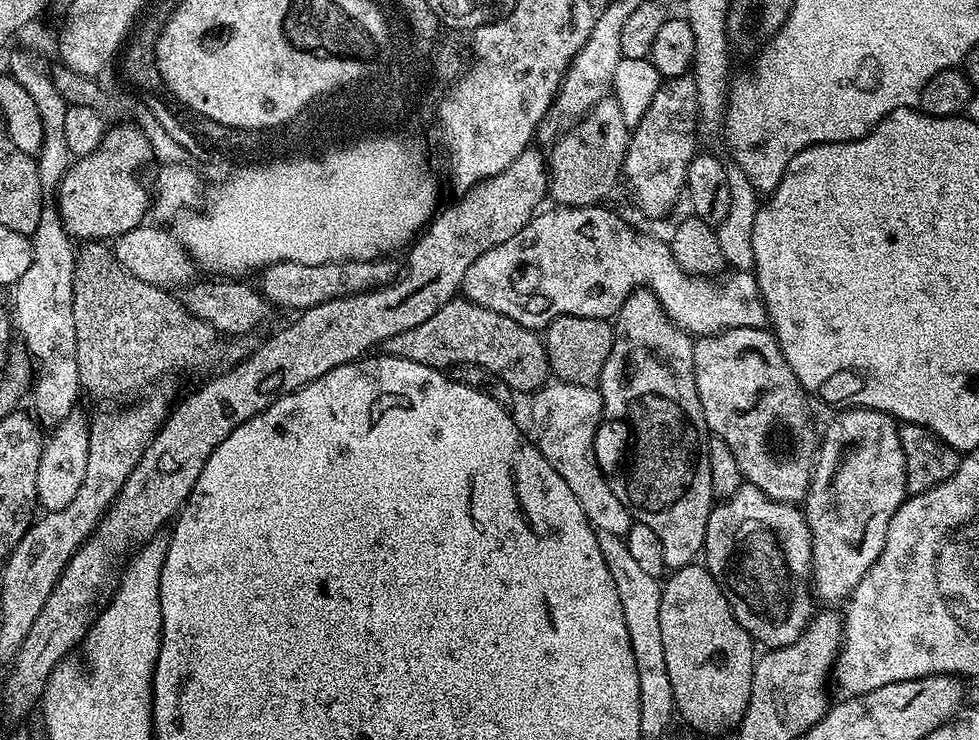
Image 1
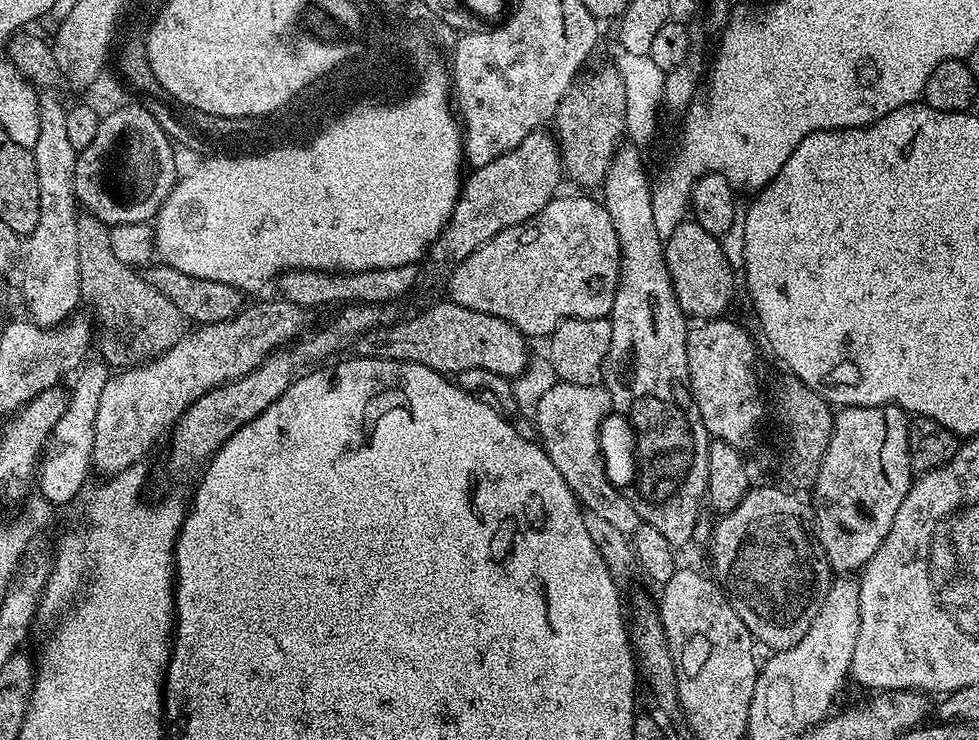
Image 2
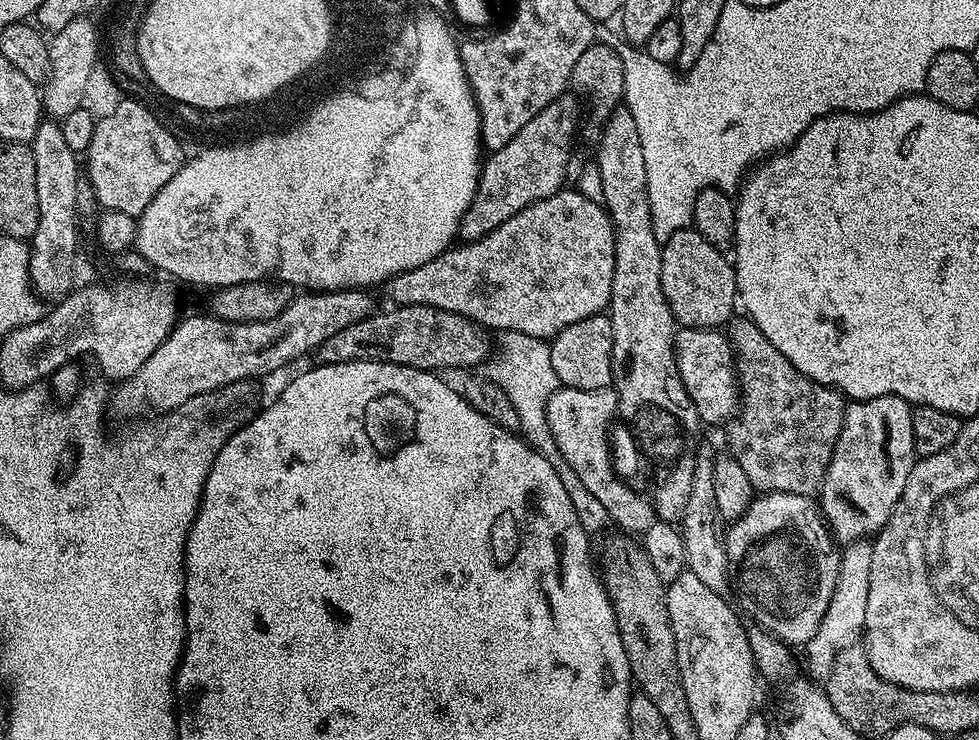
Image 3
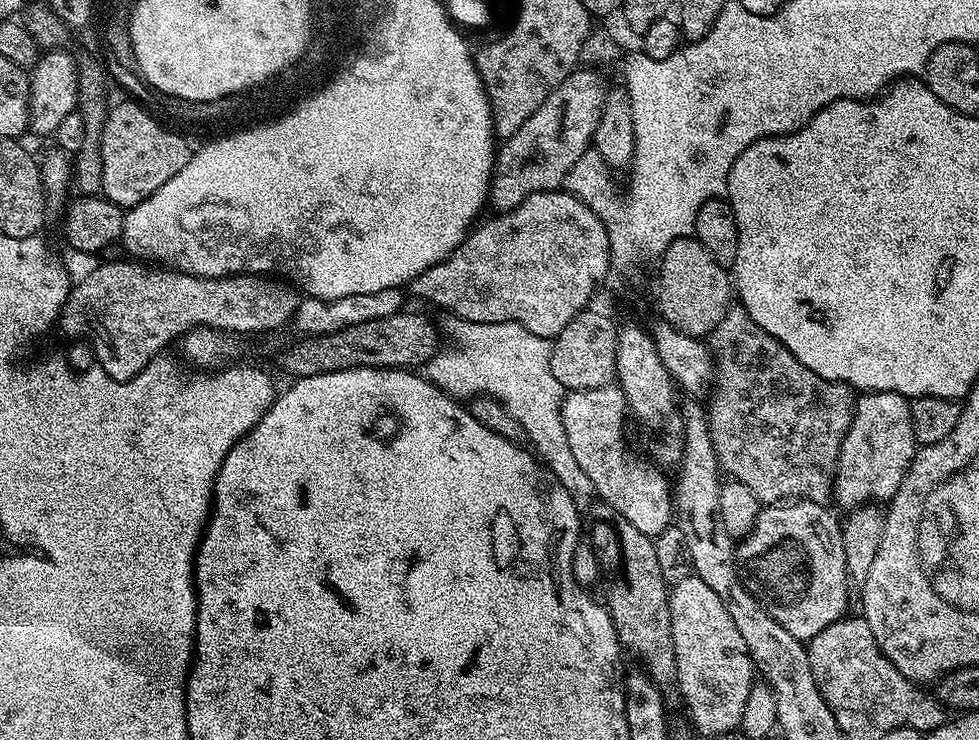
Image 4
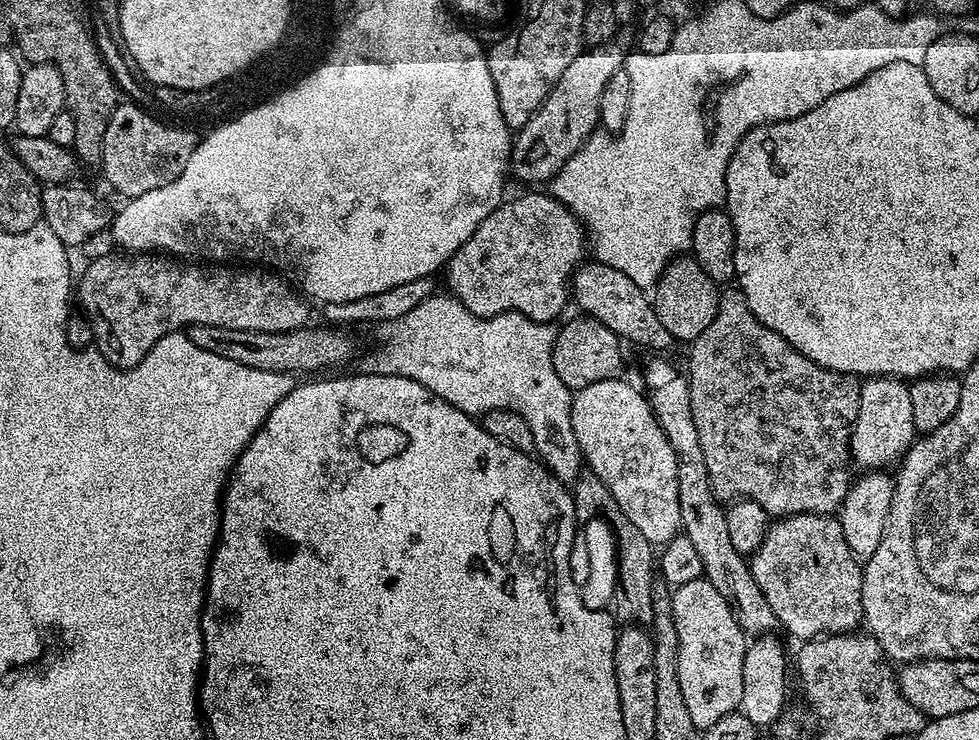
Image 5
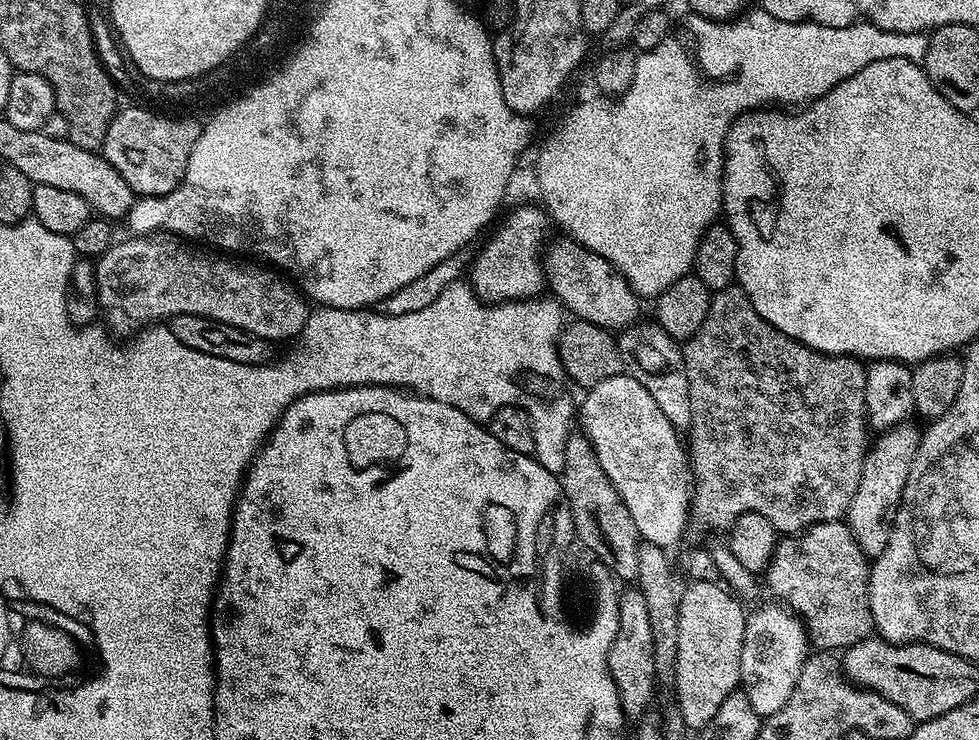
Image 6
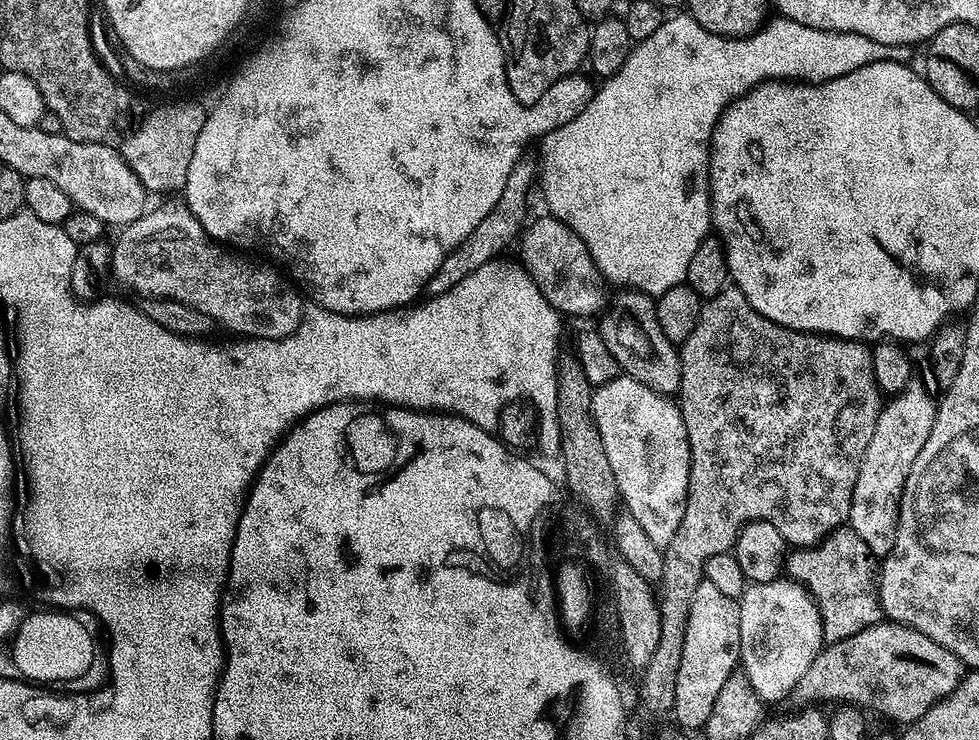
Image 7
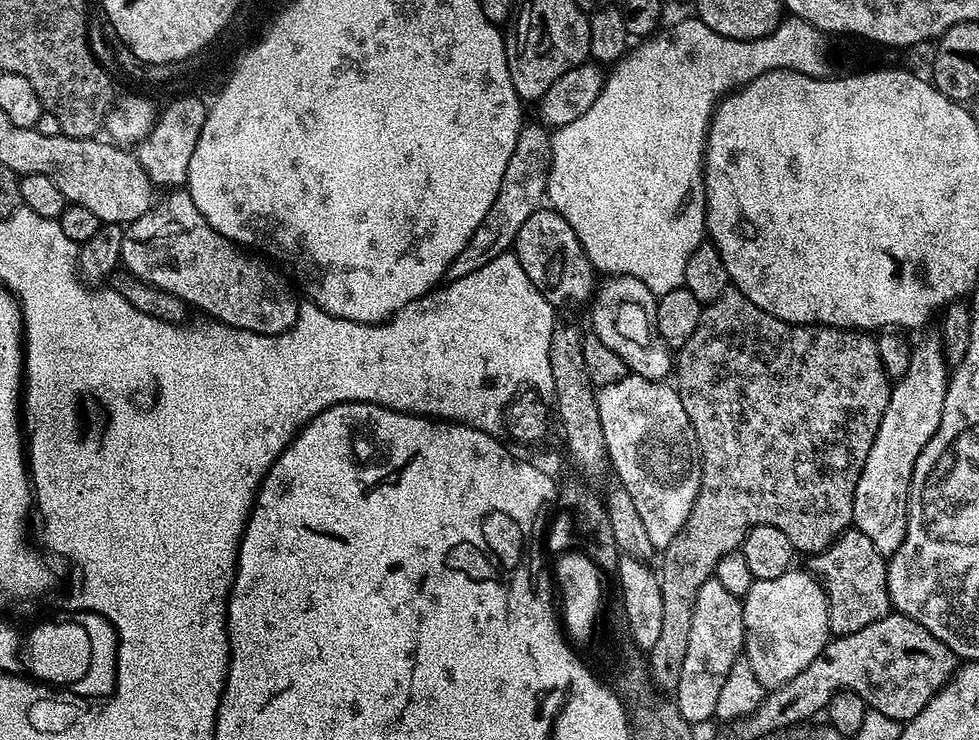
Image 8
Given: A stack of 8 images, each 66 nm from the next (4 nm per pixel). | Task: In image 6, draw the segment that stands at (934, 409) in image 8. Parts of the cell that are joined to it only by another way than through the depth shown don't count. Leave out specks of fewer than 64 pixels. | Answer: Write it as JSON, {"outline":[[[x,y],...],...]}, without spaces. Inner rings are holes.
{"outline":[[[912,422],[896,424],[881,431],[868,449],[862,466],[862,482],[858,482],[858,491],[854,494],[854,502],[850,502],[846,523],[854,534],[858,546],[869,558],[875,558],[886,550],[886,542],[890,542],[892,521],[896,519],[896,509],[900,507],[902,490],[906,486],[906,478],[910,474],[910,466],[914,462],[914,454],[920,445],[922,432]]]}

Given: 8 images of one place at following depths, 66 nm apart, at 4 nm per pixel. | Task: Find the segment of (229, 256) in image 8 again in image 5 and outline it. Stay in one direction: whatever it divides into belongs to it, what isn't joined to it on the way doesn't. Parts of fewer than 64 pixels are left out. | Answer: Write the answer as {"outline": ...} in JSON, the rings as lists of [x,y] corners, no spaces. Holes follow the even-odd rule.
{"outline":[[[113,254],[106,258],[98,258],[97,260],[87,261],[84,273],[80,276],[80,304],[85,313],[100,312],[101,328],[98,328],[98,350],[103,354],[116,368],[125,370],[133,368],[135,364],[140,362],[146,356],[150,349],[154,346],[154,342],[158,342],[158,338],[162,338],[171,332],[179,332],[187,330],[193,324],[201,324],[202,326],[226,326],[226,330],[262,330],[263,332],[289,332],[295,328],[305,327],[309,323],[308,308],[305,297],[291,283],[285,282],[279,275],[273,274],[268,270],[261,270],[256,266],[205,266],[200,262],[185,262],[180,258],[169,258],[164,254]]]}

